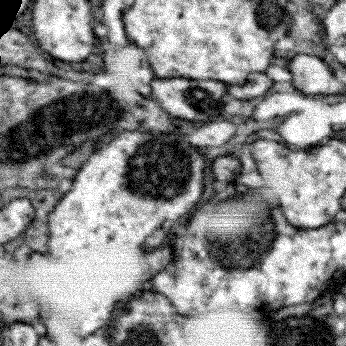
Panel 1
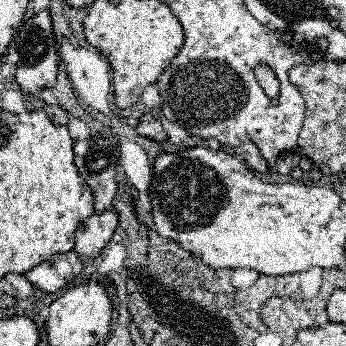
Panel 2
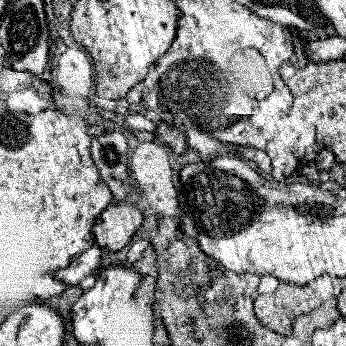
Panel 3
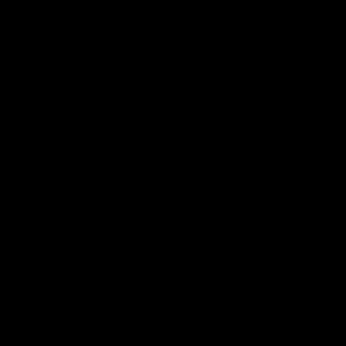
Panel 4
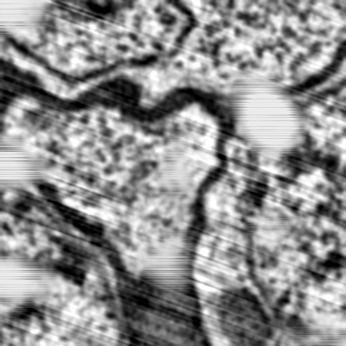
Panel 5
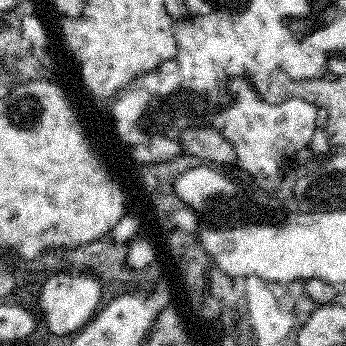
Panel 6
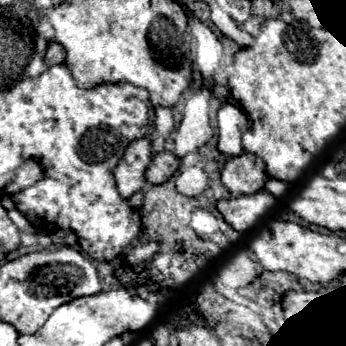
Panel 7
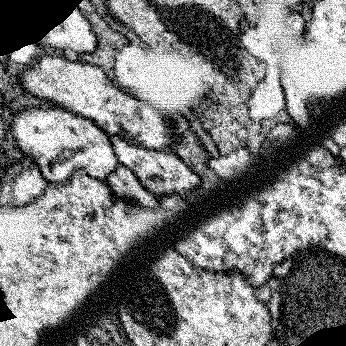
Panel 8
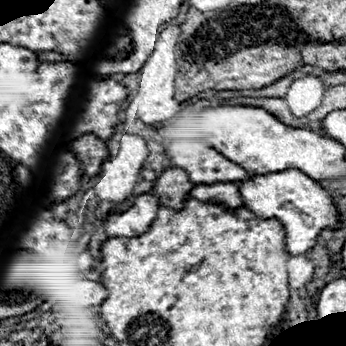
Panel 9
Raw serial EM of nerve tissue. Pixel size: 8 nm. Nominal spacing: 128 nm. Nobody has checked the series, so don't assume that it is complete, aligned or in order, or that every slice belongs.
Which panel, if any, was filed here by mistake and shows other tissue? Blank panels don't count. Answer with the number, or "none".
5

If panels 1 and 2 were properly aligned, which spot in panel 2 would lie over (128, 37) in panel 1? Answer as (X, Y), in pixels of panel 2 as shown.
(60, 261)

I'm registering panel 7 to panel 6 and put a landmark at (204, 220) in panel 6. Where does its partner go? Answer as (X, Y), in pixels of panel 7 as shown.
(175, 245)

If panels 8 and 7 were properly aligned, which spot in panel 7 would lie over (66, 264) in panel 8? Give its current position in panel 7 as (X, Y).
(334, 111)

